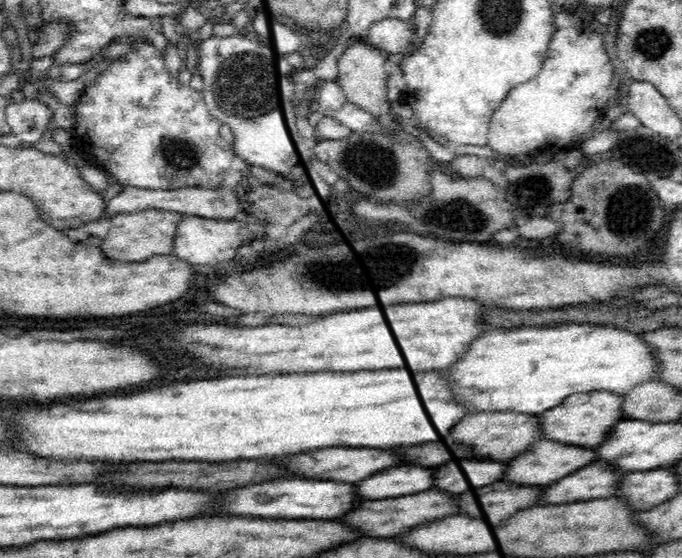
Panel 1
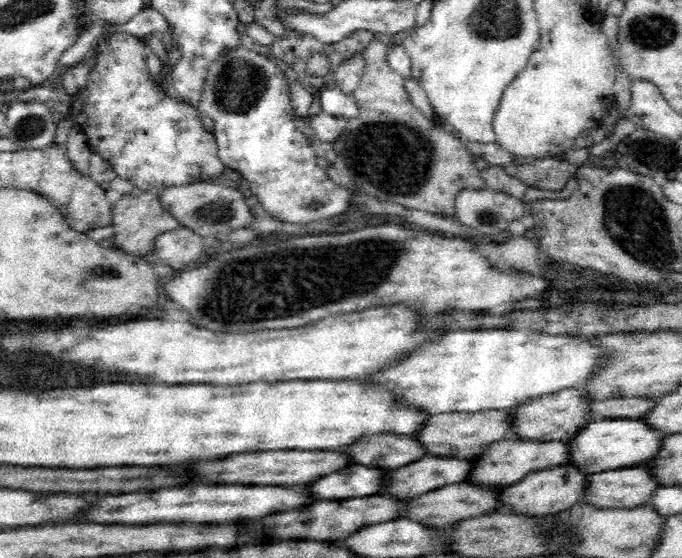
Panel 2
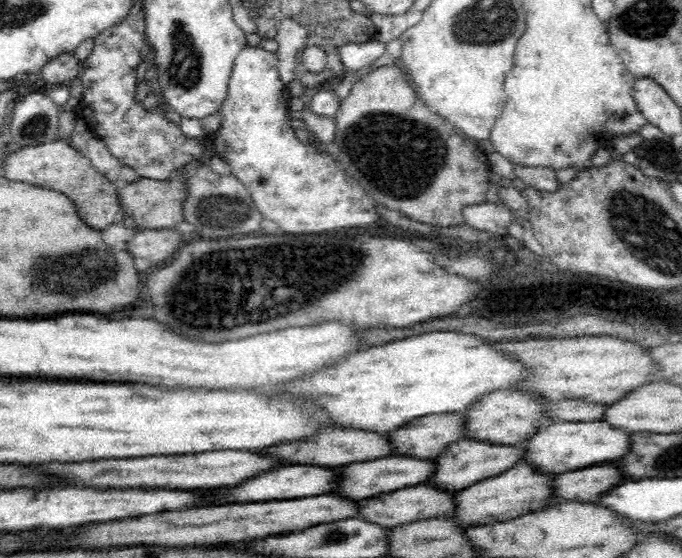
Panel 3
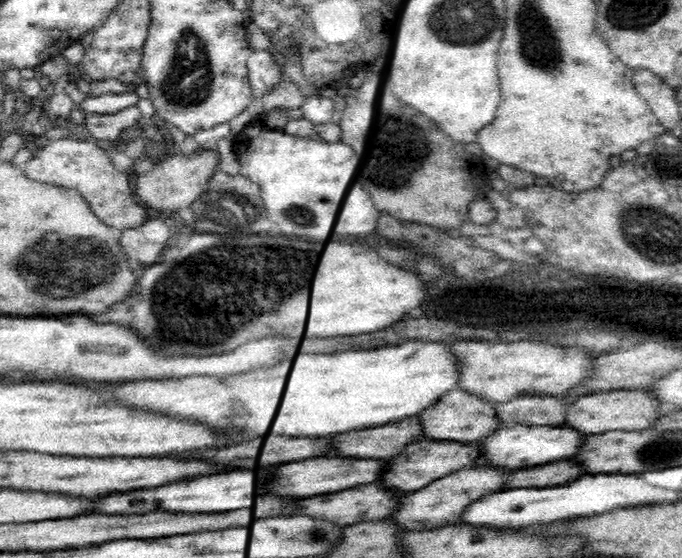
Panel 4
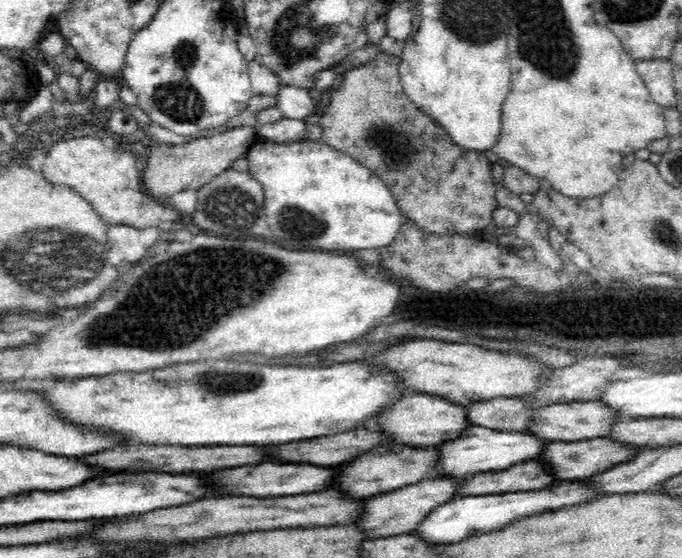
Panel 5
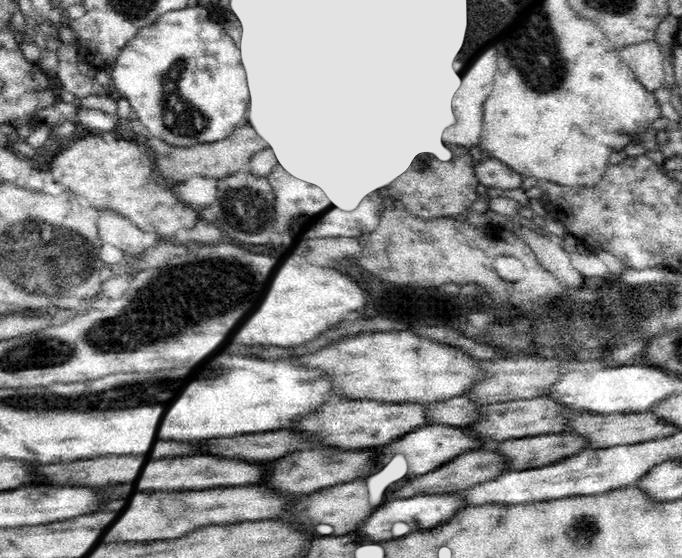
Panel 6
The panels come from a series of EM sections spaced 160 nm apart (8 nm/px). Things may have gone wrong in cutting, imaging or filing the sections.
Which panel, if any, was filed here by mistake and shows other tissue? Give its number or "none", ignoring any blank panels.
none

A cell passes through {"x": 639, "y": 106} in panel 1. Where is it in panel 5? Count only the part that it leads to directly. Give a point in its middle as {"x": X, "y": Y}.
{"x": 658, "y": 75}

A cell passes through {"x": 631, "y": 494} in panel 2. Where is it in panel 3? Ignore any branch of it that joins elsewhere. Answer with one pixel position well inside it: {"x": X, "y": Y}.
{"x": 587, "y": 486}

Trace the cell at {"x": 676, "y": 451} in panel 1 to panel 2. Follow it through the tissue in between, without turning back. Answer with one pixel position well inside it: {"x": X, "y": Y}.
{"x": 605, "y": 446}

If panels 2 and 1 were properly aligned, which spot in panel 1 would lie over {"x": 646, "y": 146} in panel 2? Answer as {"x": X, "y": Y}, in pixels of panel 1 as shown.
{"x": 645, "y": 143}

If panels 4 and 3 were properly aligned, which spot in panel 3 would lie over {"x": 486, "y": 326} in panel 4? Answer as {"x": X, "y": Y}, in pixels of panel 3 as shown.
{"x": 492, "y": 327}

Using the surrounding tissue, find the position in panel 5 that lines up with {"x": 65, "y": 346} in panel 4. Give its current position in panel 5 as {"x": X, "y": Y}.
{"x": 56, "y": 341}

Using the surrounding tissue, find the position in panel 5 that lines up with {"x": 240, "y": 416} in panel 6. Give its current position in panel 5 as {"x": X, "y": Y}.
{"x": 248, "y": 427}

